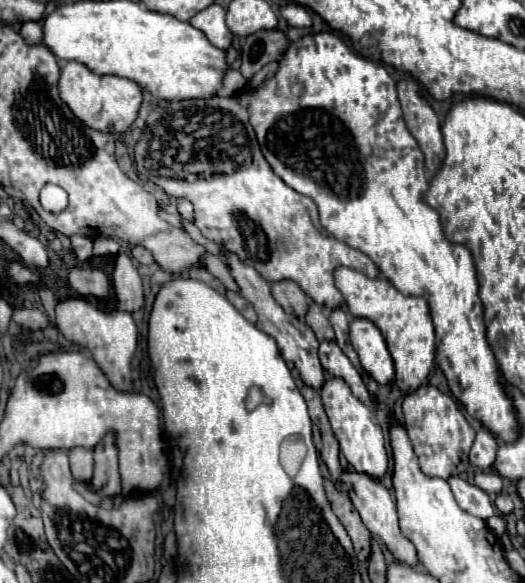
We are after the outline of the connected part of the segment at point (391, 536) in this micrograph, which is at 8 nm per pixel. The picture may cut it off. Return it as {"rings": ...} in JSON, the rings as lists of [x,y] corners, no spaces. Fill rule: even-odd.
{"rings":[[[343,471],[341,475],[341,481],[343,485],[347,487],[349,491],[349,497],[351,497],[351,503],[353,507],[357,509],[357,513],[361,515],[365,527],[381,541],[387,545],[387,549],[393,553],[393,557],[401,563],[407,563],[411,567],[419,567],[419,557],[417,557],[417,551],[415,551],[415,545],[401,535],[399,531],[399,523],[397,523],[397,509],[395,509],[395,499],[391,497],[391,493],[377,481],[377,479],[371,479],[369,475],[361,475],[361,473],[355,473],[355,471]]]}

